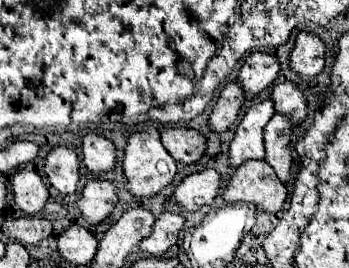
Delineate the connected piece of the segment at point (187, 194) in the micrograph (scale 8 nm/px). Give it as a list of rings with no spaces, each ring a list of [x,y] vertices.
[[[204,169],[184,177],[174,191],[174,199],[184,211],[194,213],[202,207],[212,205],[214,197],[218,195],[218,189],[220,189],[220,173],[216,169]]]

